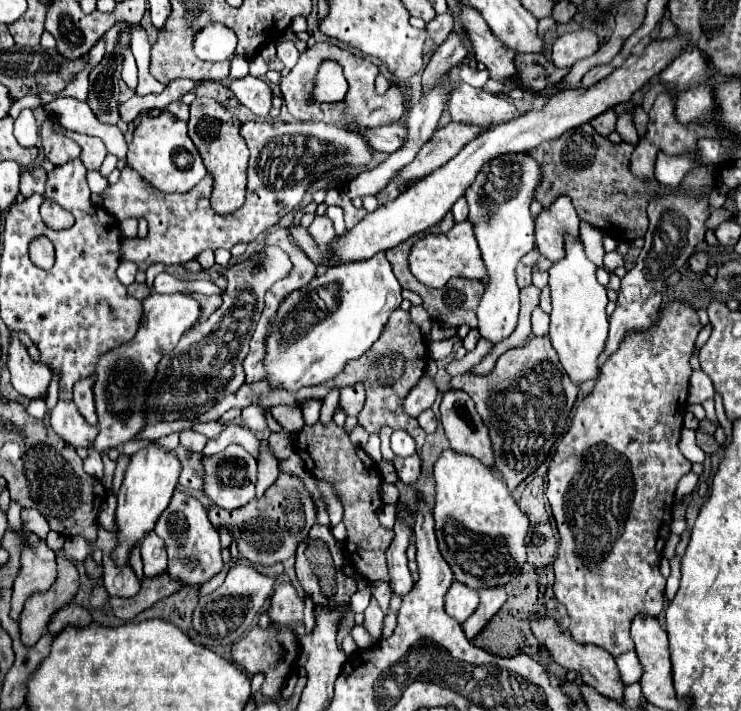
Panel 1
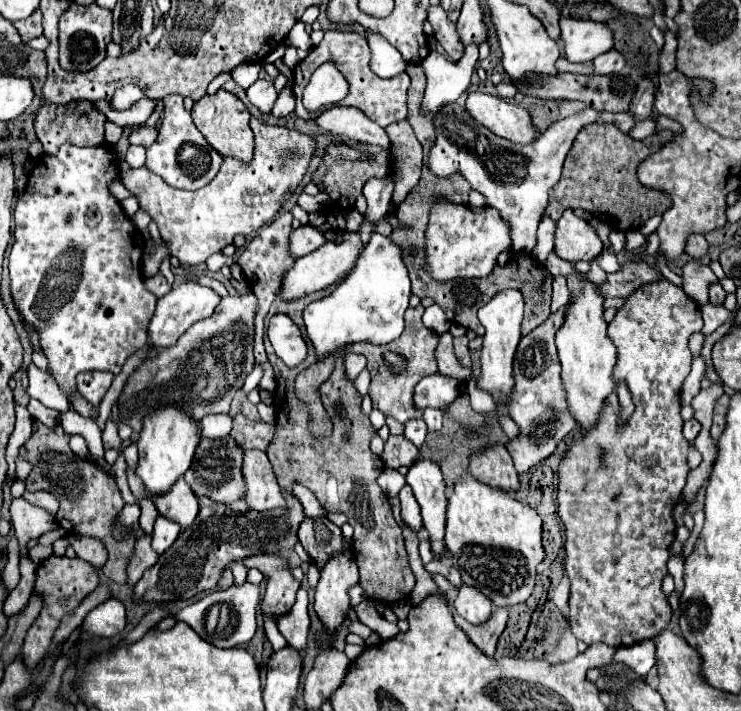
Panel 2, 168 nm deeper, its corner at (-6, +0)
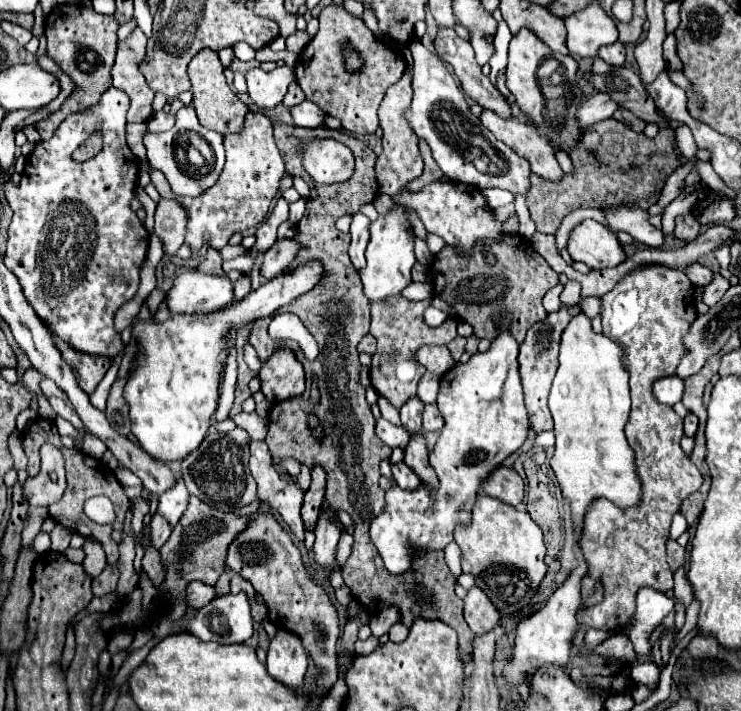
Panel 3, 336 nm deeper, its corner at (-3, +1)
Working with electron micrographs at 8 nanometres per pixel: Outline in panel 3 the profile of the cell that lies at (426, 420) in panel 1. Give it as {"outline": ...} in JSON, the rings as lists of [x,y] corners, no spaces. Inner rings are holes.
{"outline":[[[427,405],[423,411],[423,429],[425,431],[437,431],[443,427],[443,417],[437,411],[437,405]]]}

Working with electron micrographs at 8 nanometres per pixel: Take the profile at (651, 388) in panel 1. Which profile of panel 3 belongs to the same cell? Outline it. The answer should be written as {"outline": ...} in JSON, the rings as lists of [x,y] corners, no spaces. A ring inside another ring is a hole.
{"outline":[[[645,267],[641,271],[633,271],[625,279],[617,283],[617,287],[605,295],[601,307],[603,317],[603,335],[619,343],[625,351],[625,363],[629,369],[629,387],[631,387],[631,417],[625,427],[627,441],[635,453],[635,469],[637,477],[641,481],[641,501],[635,507],[617,507],[609,499],[593,499],[593,503],[587,507],[585,523],[579,539],[579,547],[583,551],[585,563],[587,563],[587,575],[581,579],[581,599],[589,599],[595,593],[595,587],[603,587],[603,601],[591,607],[583,607],[577,615],[577,621],[585,625],[587,629],[605,629],[611,633],[625,633],[633,615],[635,615],[635,599],[637,591],[641,587],[651,587],[655,591],[666,592],[673,588],[673,571],[669,569],[665,561],[665,543],[669,539],[669,527],[671,517],[675,511],[679,511],[679,505],[689,493],[697,491],[703,483],[701,473],[691,463],[691,459],[681,451],[681,437],[683,437],[683,419],[675,413],[673,407],[663,405],[653,395],[653,383],[657,379],[663,379],[667,375],[675,375],[677,365],[685,357],[685,345],[683,337],[687,335],[693,319],[697,319],[695,299],[693,299],[693,283],[687,279],[683,271],[673,271],[667,267]],[[613,533],[617,549],[605,547],[605,537]]]}

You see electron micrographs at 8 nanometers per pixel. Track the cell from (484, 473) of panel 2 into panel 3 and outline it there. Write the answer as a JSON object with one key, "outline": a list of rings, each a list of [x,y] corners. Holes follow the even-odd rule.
{"outline":[[[499,465],[485,481],[481,481],[481,491],[509,505],[519,505],[523,499],[523,479],[513,469]]]}

